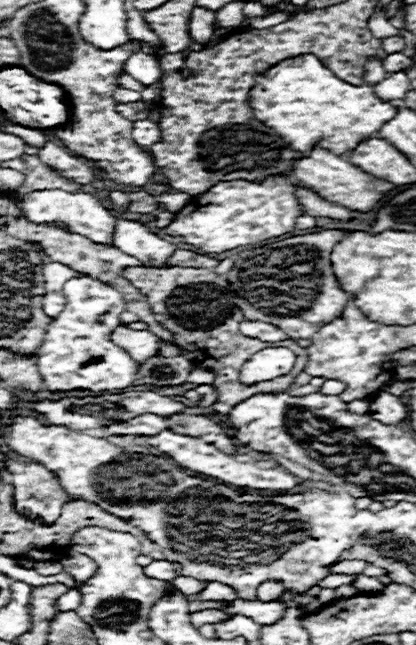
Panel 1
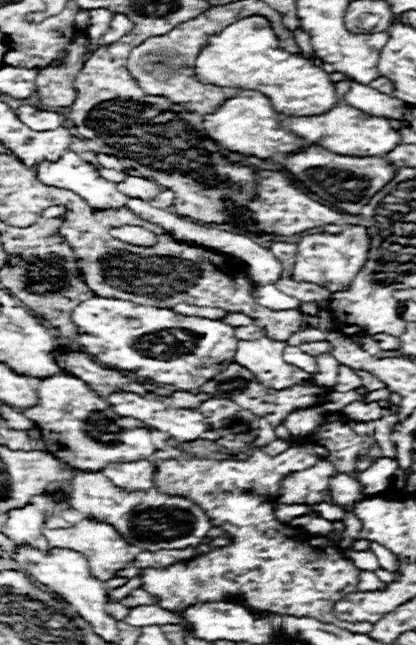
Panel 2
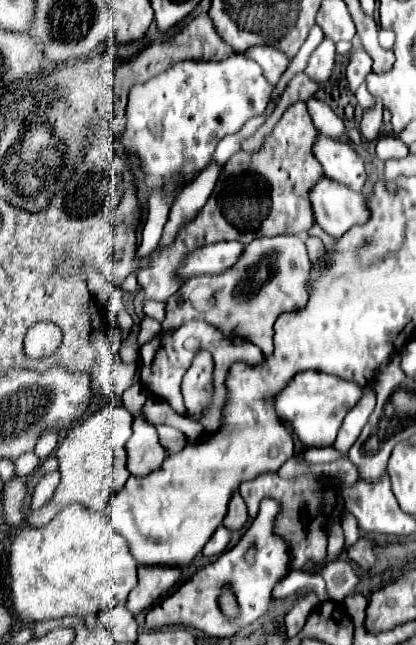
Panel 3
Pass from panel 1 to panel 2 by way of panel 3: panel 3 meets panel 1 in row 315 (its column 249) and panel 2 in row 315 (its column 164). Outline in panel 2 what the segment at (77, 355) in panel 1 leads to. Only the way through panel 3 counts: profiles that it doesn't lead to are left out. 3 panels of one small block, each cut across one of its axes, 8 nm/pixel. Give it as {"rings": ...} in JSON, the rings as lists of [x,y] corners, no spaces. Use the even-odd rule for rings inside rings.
{"rings":[[[92,296],[72,310],[72,322],[78,326],[78,344],[86,354],[96,356],[104,364],[116,366],[118,370],[144,370],[144,378],[176,386],[178,390],[194,390],[212,380],[218,372],[232,364],[238,344],[238,340],[234,338],[234,326],[228,326],[220,320],[182,316],[168,308],[140,306],[118,298]]]}

